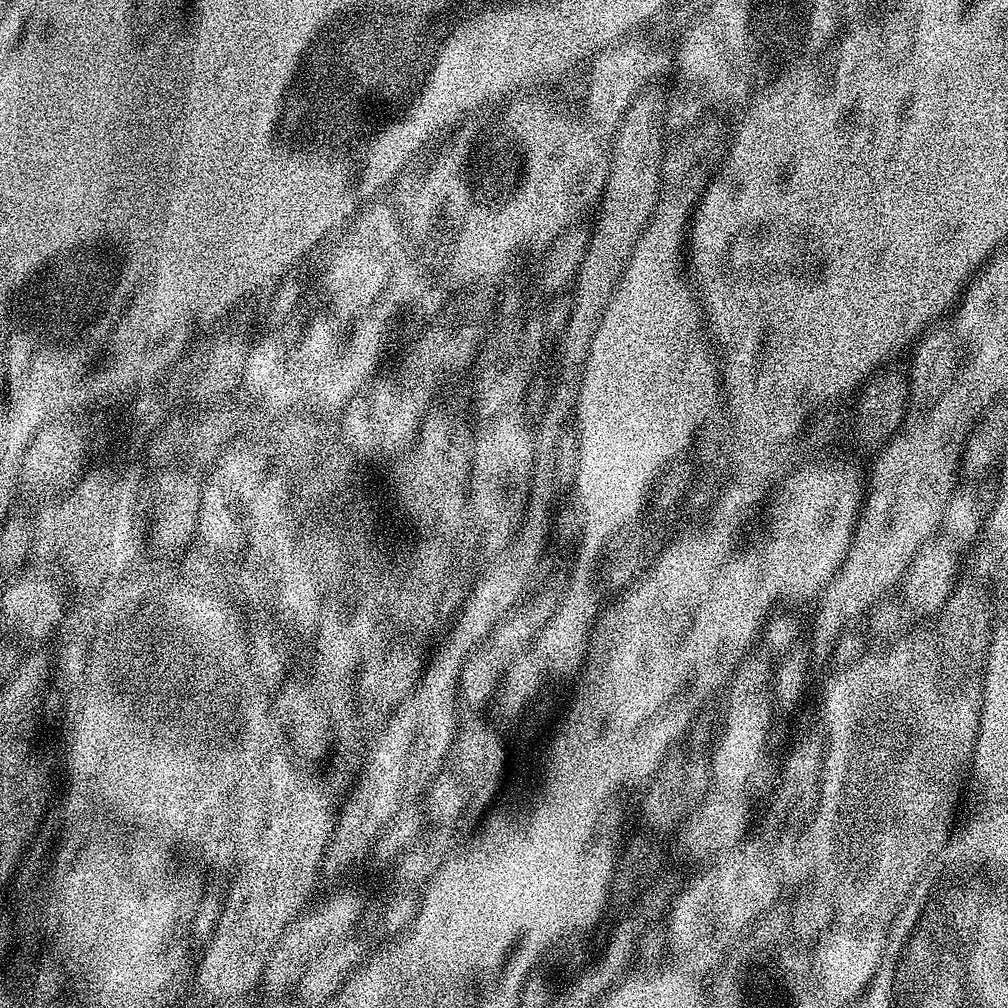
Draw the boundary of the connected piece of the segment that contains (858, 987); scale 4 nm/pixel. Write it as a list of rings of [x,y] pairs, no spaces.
[[[833,927],[831,932],[820,937],[820,949],[814,952],[814,960],[818,965],[818,983],[823,995],[836,1004],[851,1005],[867,992],[869,984],[876,977],[876,971],[884,957],[886,936],[883,931],[859,932],[856,928],[840,927]]]

